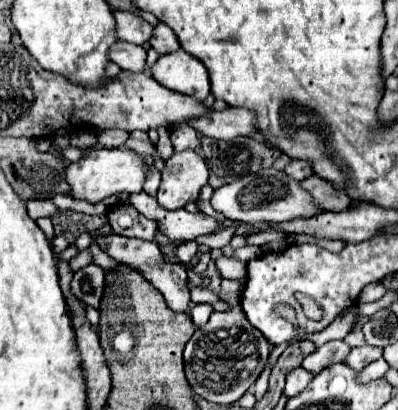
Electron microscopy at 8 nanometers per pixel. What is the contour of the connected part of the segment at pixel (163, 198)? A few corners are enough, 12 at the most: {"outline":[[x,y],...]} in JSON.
{"outline":[[195,150],[175,152],[157,202],[179,210],[195,202],[209,168]]}

